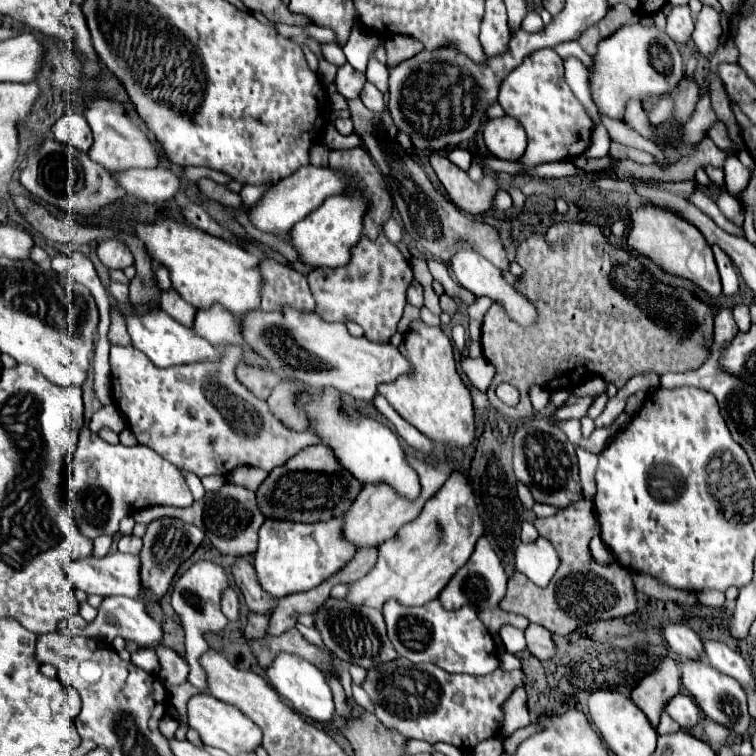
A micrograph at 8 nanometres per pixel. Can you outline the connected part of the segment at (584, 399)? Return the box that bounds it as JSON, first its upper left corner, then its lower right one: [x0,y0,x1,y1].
[552,396,594,420]

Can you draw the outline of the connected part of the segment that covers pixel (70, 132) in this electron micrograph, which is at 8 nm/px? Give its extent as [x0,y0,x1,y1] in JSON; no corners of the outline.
[52,114,92,152]

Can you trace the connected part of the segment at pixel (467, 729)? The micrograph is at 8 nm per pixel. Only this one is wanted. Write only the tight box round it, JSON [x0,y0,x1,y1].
[362,658,524,750]

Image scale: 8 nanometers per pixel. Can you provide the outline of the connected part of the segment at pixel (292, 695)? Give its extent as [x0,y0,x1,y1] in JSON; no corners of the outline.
[266,654,334,724]

